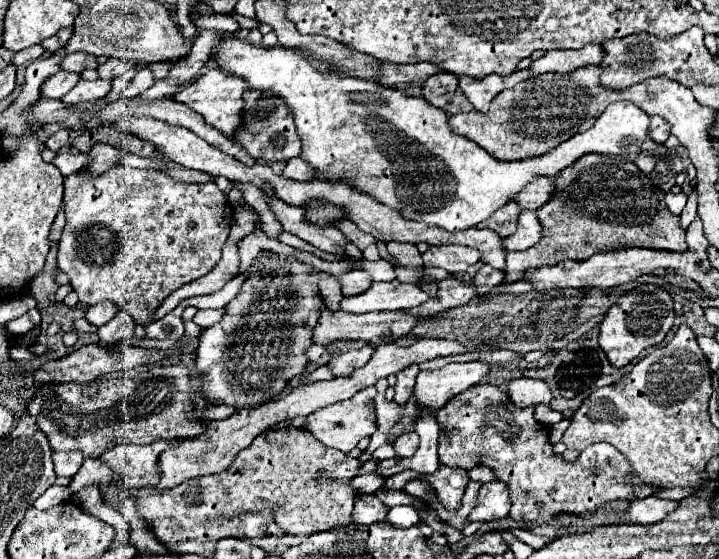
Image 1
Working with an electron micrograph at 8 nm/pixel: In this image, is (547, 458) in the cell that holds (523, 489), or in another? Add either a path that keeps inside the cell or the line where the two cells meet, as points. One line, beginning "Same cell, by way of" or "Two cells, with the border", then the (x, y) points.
Same cell, by way of (547, 483)

